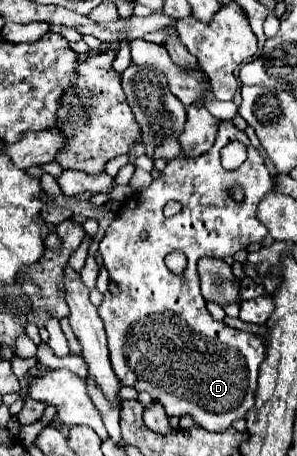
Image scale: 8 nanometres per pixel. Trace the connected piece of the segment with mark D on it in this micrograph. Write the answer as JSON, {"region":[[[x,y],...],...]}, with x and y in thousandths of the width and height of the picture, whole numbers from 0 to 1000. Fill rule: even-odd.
{"region":[[[744,265],[717,322],[690,340],[650,349],[569,353],[542,384],[515,393],[515,401],[495,414],[441,428],[401,454],[394,476],[374,485],[374,493],[354,507],[354,520],[333,533],[347,586],[367,594],[374,616],[387,616],[407,634],[401,647],[354,643],[354,656],[333,669],[333,691],[354,708],[374,800],[387,822],[414,844],[441,844],[461,857],[495,857],[522,879],[542,879],[562,910],[636,910],[670,936],[717,950],[764,945],[785,923],[818,919],[832,901],[852,893],[872,800],[899,779],[899,757],[879,735],[798,726],[758,708],[724,704],[704,691],[690,656],[670,638],[663,572],[690,559],[758,568],[764,559],[791,559],[798,550],[832,546],[845,533],[879,533],[906,515],[906,507],[865,480],[865,441],[879,441],[919,410],[926,397],[906,384],[872,331],[838,314],[832,296],[805,287],[778,265]],[[778,309],[811,309],[832,322],[832,353],[791,375],[751,371],[737,340],[744,327]],[[791,401],[825,414],[825,436],[811,445],[785,441],[764,428],[764,419]],[[576,436],[603,441],[616,458],[582,476],[556,476],[549,454]],[[475,507],[502,511],[495,529],[475,524]],[[576,550],[609,550],[630,564],[623,603],[582,603],[556,586],[549,568]]]}

